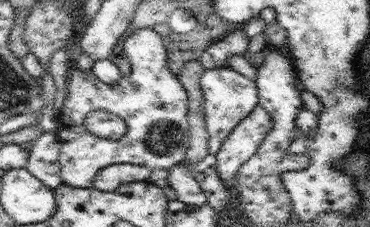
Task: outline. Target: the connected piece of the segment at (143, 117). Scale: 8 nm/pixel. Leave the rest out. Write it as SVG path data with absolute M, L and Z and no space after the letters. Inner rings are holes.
M138 28L127 33L124 54L130 61L130 75L120 77L117 84L103 84L92 70L82 71L73 62L70 85L61 112L57 115L57 137L60 141L60 174L64 185L88 188L96 173L116 163L144 165L150 170L170 170L182 163L189 145L188 100L178 75L168 66L168 52L161 36L152 29ZM106 110L126 122L126 133L120 139L94 135L86 129L86 113Z

